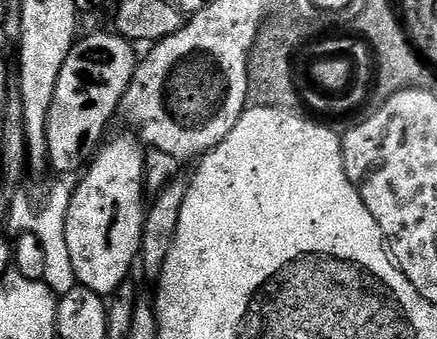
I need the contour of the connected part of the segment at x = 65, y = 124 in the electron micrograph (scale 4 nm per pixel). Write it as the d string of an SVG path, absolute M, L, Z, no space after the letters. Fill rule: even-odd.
M109 31L81 36L70 55L66 55L48 116L48 156L50 165L58 172L79 174L101 148L104 132L112 116L117 116L120 100L136 74L138 53L136 57L132 49L135 49L133 42Z

